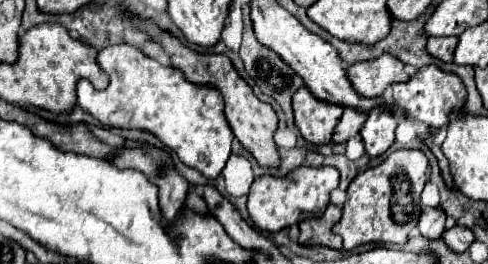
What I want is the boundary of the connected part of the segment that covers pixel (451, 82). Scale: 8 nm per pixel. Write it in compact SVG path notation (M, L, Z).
M428 65L428 67L422 67L422 71L418 71L410 81L392 85L392 97L394 97L394 103L400 109L404 109L410 117L422 121L426 127L440 129L450 123L452 113L458 115L464 111L468 93L460 77L456 77L454 73L446 73L434 65Z

